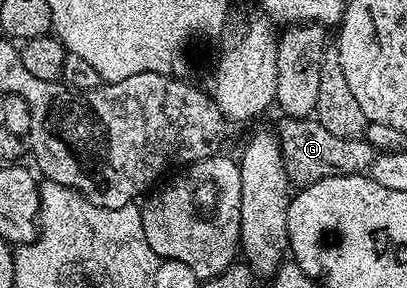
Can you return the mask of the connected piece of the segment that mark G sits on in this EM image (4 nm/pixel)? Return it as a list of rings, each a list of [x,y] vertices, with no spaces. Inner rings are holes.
[[[285,116],[278,122],[277,128],[275,127],[275,135],[281,147],[290,185],[293,186],[314,184],[323,178],[368,173],[375,155],[375,150],[364,138],[339,138],[315,118]]]

